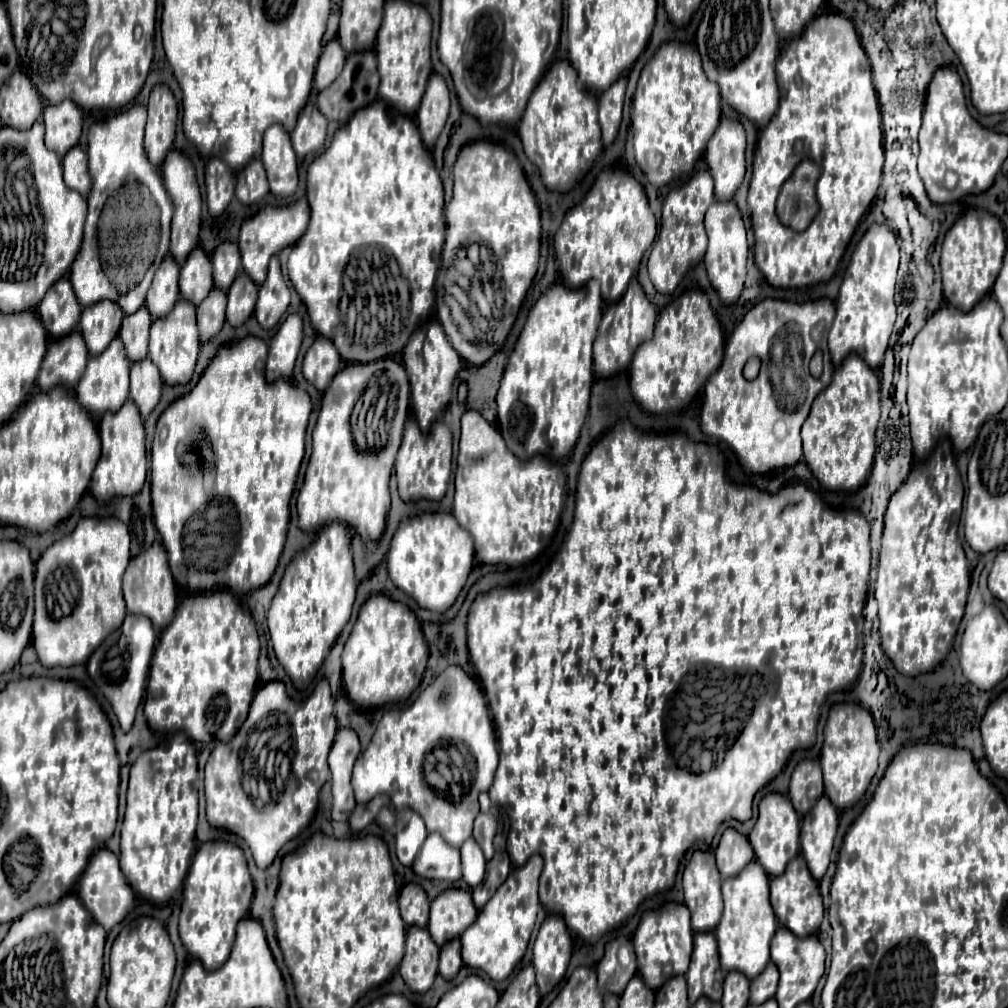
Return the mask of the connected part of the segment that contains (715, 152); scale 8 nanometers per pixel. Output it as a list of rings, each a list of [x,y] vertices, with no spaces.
[[[722,118],[706,148],[706,162],[708,162],[710,174],[714,178],[714,194],[718,200],[732,200],[736,188],[742,184],[744,172],[746,172],[744,150],[746,150],[746,132],[744,132],[742,124],[738,120]]]

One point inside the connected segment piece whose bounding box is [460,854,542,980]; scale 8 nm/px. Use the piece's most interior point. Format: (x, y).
(497, 940)

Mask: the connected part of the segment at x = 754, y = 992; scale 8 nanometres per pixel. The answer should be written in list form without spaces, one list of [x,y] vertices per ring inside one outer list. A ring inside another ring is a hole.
[[[770,962],[752,982],[750,982],[750,1002],[752,1004],[762,1004],[762,1000],[768,1000],[770,996],[776,994],[778,988],[778,968],[774,962]]]

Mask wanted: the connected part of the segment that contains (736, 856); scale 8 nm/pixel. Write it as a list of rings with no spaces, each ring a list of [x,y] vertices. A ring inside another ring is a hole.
[[[726,828],[716,848],[716,864],[722,878],[736,876],[752,858],[754,850],[748,838],[734,828]]]

